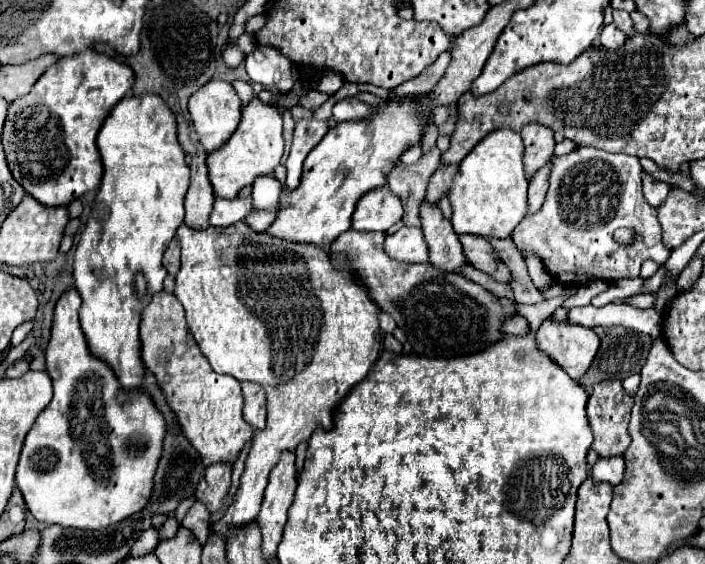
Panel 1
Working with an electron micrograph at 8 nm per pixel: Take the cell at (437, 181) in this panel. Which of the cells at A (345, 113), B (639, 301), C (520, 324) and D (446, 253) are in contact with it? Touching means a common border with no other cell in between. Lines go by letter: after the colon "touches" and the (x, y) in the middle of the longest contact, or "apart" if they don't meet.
A: apart
B: apart
C: apart
D: touches (429, 204)

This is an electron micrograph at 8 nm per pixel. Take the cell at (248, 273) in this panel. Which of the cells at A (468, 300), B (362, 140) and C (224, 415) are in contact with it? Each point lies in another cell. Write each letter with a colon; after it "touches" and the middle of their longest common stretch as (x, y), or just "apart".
A: touches (357, 277)
B: touches (297, 241)
C: touches (198, 344)

